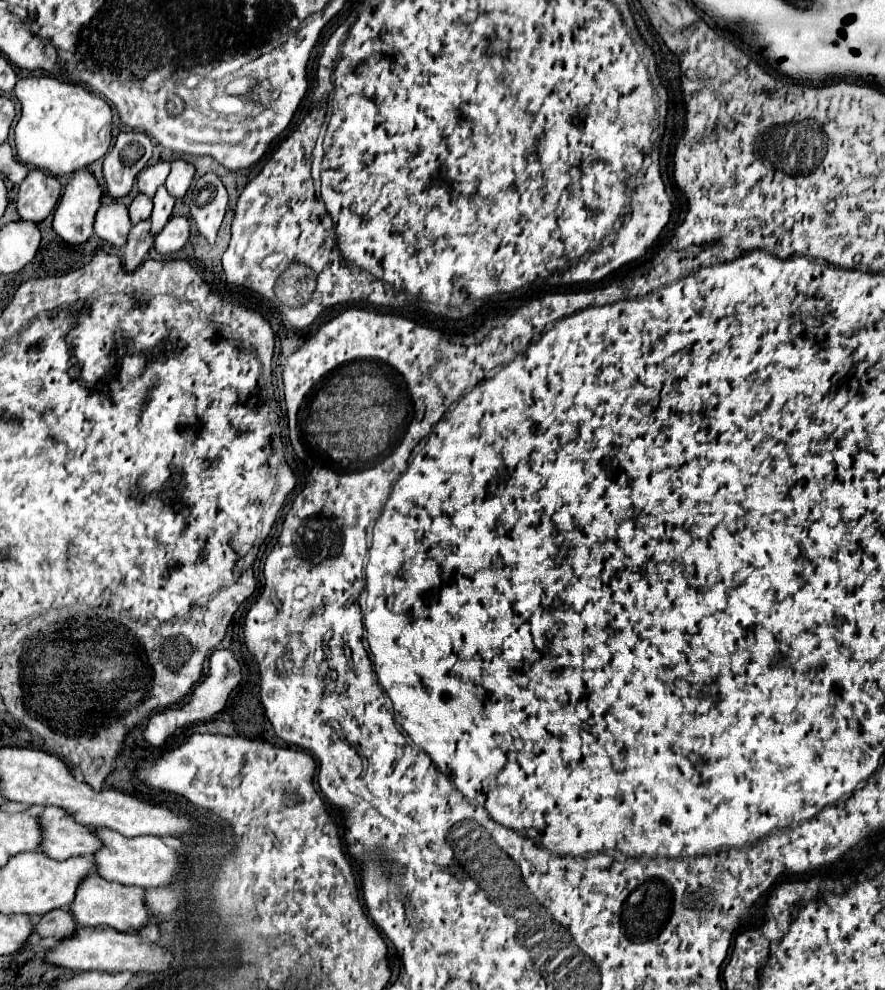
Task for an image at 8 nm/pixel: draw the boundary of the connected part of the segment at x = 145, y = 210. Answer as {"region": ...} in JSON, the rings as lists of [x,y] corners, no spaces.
{"region":[[[136,195],[134,201],[130,203],[130,219],[132,219],[132,225],[140,223],[140,221],[146,221],[152,213],[152,201],[146,197],[146,195]]]}

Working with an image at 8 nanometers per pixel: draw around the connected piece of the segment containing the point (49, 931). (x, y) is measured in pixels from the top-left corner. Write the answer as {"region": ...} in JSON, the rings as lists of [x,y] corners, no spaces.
{"region":[[[64,909],[50,911],[36,925],[36,933],[40,933],[42,937],[58,937],[58,939],[70,939],[76,929],[78,925],[74,917],[70,915],[70,911],[64,911]]]}

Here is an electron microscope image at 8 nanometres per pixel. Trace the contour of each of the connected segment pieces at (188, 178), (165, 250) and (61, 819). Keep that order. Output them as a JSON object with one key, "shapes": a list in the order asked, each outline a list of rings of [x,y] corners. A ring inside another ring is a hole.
{"shapes":[[[[182,159],[172,161],[172,171],[166,179],[166,189],[172,197],[182,197],[194,179],[194,165]]],[[[172,217],[164,229],[156,235],[154,239],[154,247],[160,255],[168,257],[176,251],[180,251],[184,247],[184,243],[188,241],[190,235],[190,223],[186,217]]],[[[46,807],[40,815],[44,841],[42,851],[58,861],[78,857],[78,855],[94,855],[102,849],[102,841],[92,827],[86,827],[60,807]]]]}

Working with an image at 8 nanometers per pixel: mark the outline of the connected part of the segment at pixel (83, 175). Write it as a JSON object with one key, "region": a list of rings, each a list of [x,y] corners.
{"region":[[[84,169],[76,171],[54,211],[54,231],[72,245],[88,241],[100,197],[102,191],[96,179]]]}

